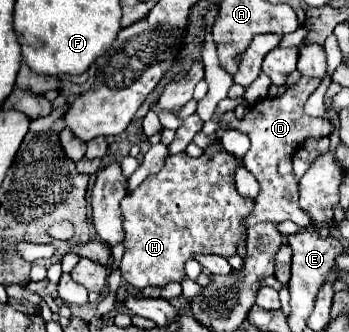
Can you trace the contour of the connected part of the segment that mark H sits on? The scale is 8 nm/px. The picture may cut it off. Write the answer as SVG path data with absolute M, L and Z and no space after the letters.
M221 141L211 143L201 157L193 159L187 153L167 157L159 173L149 175L135 191L127 193L121 201L123 211L123 229L125 229L125 255L121 259L119 271L123 279L135 289L145 289L149 285L163 287L167 283L181 283L185 275L185 263L193 255L221 255L231 259L237 253L237 245L247 239L245 219L253 209L253 199L239 195L235 187L235 171L239 169L241 159L223 149Z

